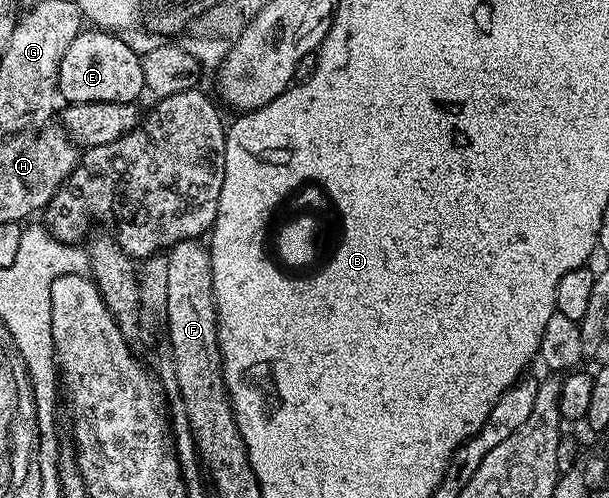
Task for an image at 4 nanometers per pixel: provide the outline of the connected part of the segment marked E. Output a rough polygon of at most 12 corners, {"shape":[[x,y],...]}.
{"shape":[[98,28],[59,65],[68,103],[135,102],[142,57]]}

